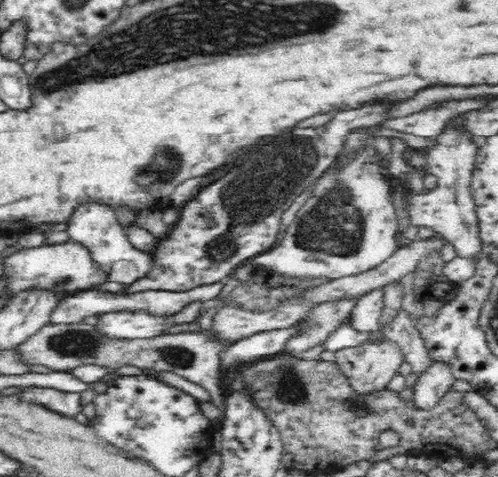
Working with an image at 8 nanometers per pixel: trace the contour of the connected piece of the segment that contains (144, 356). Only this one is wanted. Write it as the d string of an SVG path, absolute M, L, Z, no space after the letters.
M48 324L19 344L17 356L23 363L42 365L54 372L70 372L86 364L110 370L134 366L142 371L173 372L205 388L211 401L224 410L226 393L221 386L218 362L220 351L227 346L213 340L207 331L163 334L154 338L116 338L102 333L98 324Z

